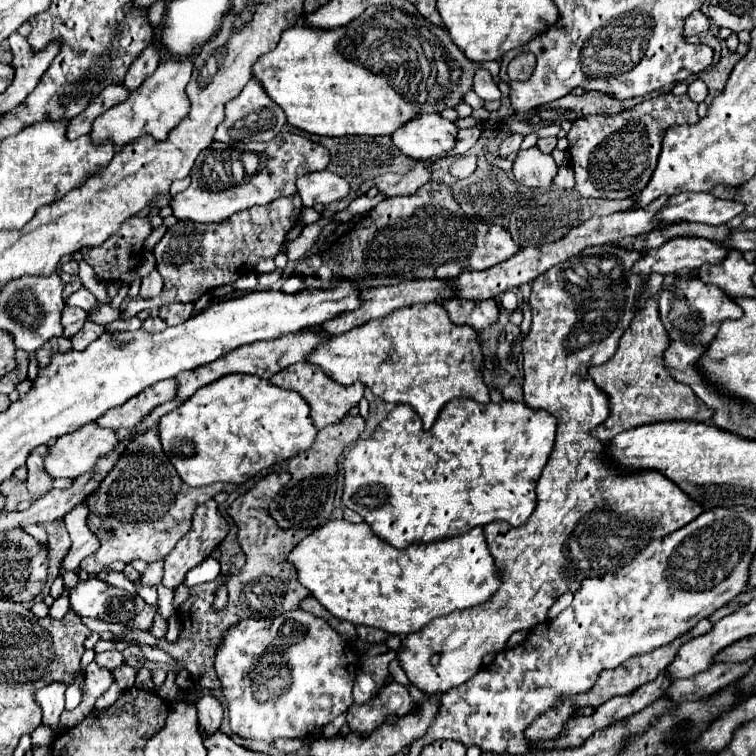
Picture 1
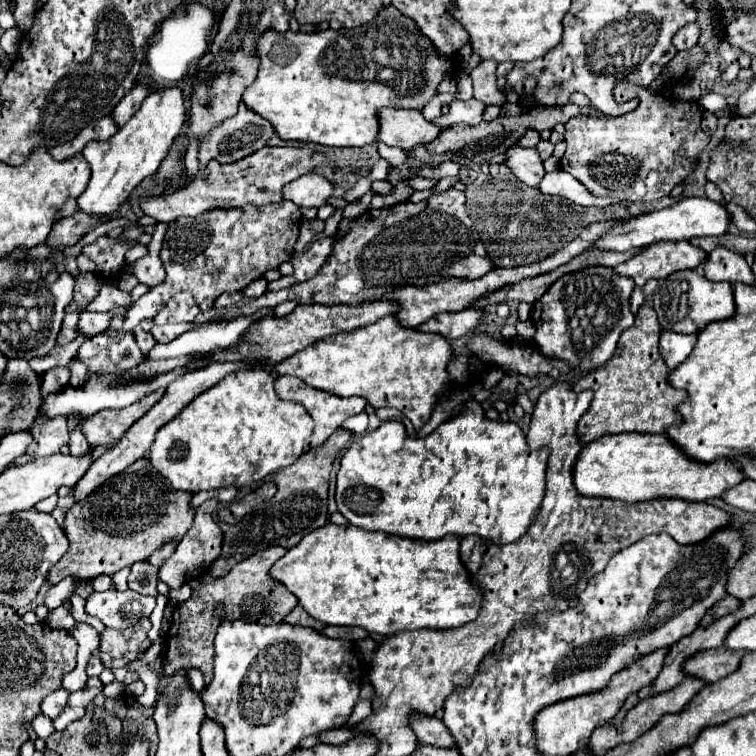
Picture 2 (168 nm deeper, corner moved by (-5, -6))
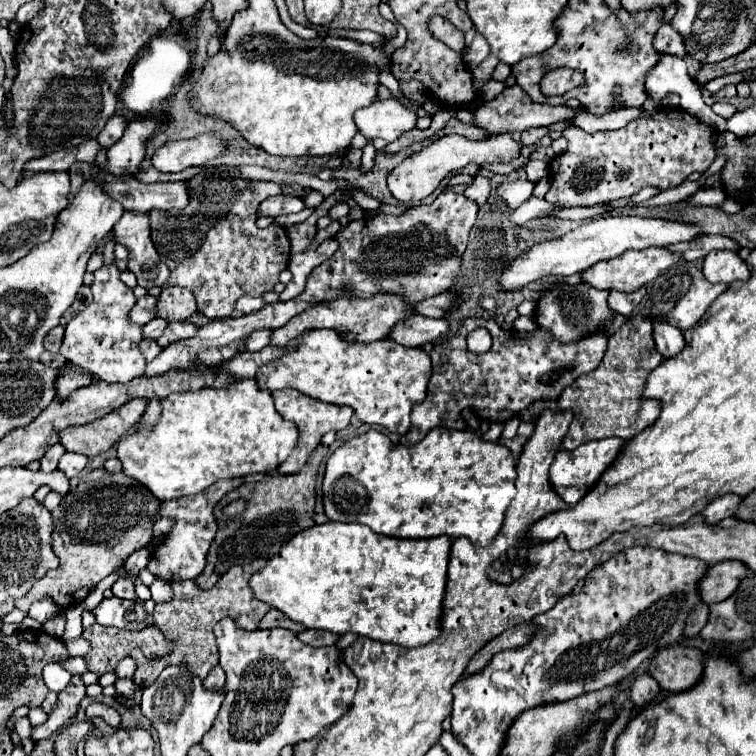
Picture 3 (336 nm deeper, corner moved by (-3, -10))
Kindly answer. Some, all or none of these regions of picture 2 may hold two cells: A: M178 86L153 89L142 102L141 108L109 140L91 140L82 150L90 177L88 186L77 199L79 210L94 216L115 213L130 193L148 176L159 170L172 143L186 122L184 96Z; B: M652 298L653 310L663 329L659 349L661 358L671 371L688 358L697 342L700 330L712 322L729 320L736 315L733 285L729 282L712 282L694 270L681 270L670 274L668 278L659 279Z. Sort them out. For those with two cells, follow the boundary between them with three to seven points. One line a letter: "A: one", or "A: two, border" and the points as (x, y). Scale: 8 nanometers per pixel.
A: one
B: two, border (663, 330), (669, 329), (677, 333), (696, 335)

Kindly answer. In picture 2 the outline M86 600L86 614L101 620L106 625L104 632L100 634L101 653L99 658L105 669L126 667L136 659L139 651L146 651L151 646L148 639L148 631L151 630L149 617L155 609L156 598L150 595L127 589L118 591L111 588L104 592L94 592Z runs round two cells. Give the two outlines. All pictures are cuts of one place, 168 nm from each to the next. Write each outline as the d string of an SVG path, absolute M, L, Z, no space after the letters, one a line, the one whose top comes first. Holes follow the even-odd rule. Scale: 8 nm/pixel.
M114 588L104 592L94 592L85 600L86 614L98 618L107 628L112 629L126 629L141 622L142 619L149 618L156 604L156 598L150 595L139 594L139 592L130 589L118 591Z
M149 618L142 619L126 629L105 628L100 634L101 653L99 658L105 669L126 667L136 659L139 651L146 651L151 646L148 631L151 630Z

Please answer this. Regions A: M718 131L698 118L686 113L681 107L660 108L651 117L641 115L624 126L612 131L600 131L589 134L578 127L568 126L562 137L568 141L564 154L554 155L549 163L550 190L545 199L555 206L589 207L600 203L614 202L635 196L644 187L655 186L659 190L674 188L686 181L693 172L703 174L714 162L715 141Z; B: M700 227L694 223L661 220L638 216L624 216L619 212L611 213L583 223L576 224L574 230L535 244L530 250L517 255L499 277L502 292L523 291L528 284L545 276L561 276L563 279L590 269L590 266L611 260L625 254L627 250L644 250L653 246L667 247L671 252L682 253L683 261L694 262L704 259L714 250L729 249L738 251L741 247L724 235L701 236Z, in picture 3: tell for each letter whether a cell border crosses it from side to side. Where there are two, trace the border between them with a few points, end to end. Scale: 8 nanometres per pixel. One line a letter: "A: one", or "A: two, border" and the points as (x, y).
A: one
B: two, border (699, 236), (692, 240), (670, 244), (667, 247)

